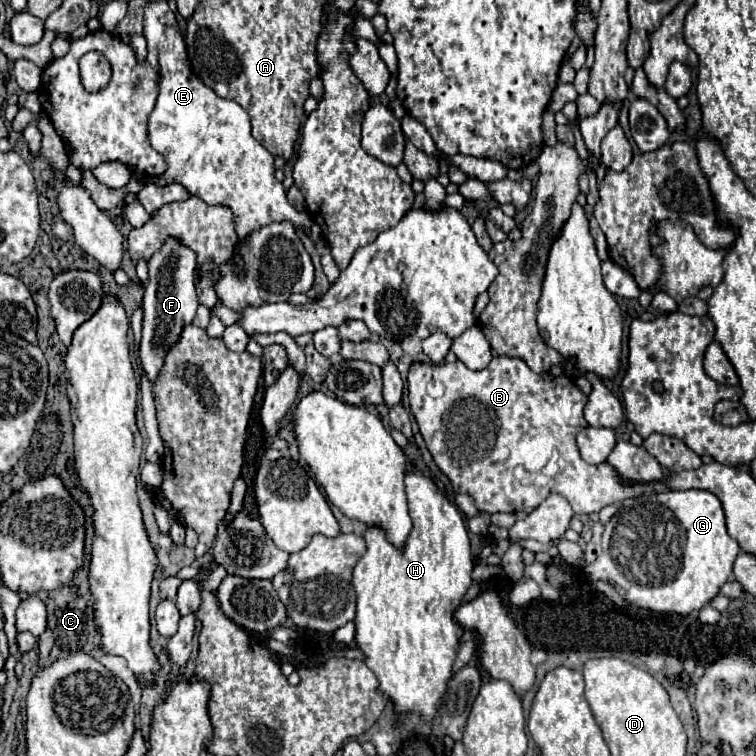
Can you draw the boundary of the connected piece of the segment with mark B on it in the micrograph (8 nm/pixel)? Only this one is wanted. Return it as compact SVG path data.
M495 356L491 360L491 364L479 372L473 372L469 370L461 360L457 360L455 364L447 364L447 362L441 362L441 364L431 364L431 362L413 362L411 368L409 368L409 374L407 374L407 390L409 390L409 404L411 404L411 412L419 424L419 432L435 460L435 464L441 468L441 472L451 480L453 488L459 492L459 494L469 494L473 500L475 500L475 506L481 510L481 512L487 512L487 514L495 514L495 512L533 512L549 494L557 492L561 494L563 498L567 498L567 502L573 506L573 510L583 516L583 514L591 514L591 512L599 512L603 506L609 506L613 502L619 502L619 500L625 500L633 494L641 494L641 492L649 492L649 490L665 490L665 488L657 488L657 484L661 482L651 482L651 484L639 484L639 486L623 486L621 480L617 478L617 474L613 472L613 468L603 462L603 464L587 464L581 456L579 456L579 450L577 450L577 444L575 444L575 436L581 428L587 426L585 418L583 418L583 408L587 404L587 396L577 388L575 380L571 376L553 376L549 372L543 372L543 374L537 374L533 372L521 358L509 358L509 356Z

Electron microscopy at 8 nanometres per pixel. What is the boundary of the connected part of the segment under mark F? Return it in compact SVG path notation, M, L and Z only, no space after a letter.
M167 238L149 260L149 282L145 284L143 298L143 340L139 356L151 382L157 378L165 350L169 350L177 342L177 336L181 334L183 326L191 324L195 318L195 310L199 306L193 286L195 264L197 254L191 248L183 246L177 238Z

